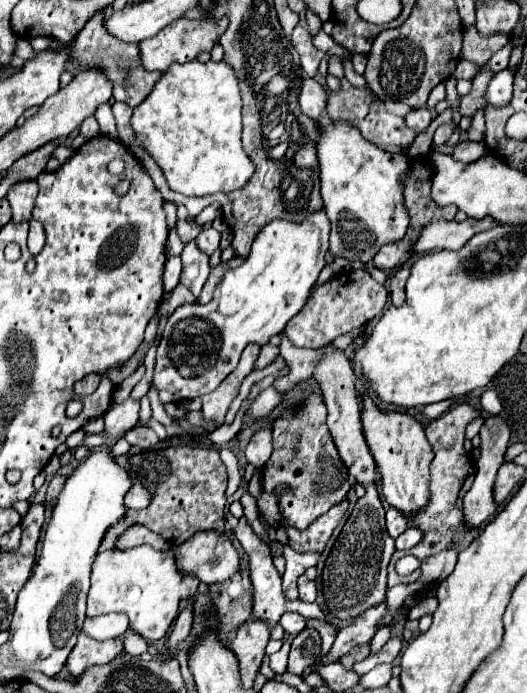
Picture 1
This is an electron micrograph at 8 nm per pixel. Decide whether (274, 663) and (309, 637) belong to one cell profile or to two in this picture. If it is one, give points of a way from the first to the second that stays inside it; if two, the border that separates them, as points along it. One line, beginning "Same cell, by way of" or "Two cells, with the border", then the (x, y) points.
Two cells, with the border (286, 672), (286, 668), (288, 668), (288, 658), (290, 655), (292, 641)

